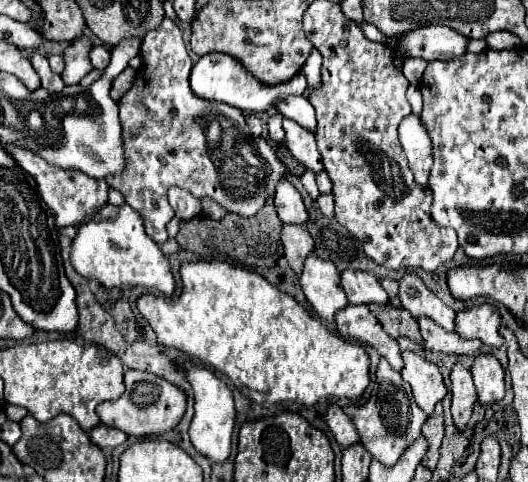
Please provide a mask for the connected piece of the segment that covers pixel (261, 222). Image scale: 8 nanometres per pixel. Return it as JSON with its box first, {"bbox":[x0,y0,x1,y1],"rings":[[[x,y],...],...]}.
{"bbox":[176,196,284,268],"rings":[[[268,196],[268,200],[264,202],[264,208],[256,216],[250,216],[250,218],[236,216],[230,212],[218,222],[208,216],[202,218],[202,214],[192,220],[182,220],[176,240],[180,248],[198,254],[200,258],[208,258],[208,260],[222,258],[222,260],[230,260],[234,264],[242,264],[248,268],[260,268],[260,266],[270,268],[284,254],[280,228],[282,228],[282,222],[274,208],[274,196]]]}

